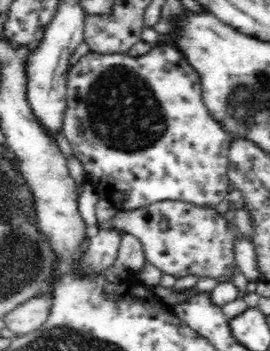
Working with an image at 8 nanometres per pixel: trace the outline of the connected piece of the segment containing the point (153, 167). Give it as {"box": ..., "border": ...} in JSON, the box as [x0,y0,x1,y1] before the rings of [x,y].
{"box":[62,45,230,213],"border":[[[156,45],[142,57],[128,57],[128,54],[98,54],[89,52],[79,60],[76,65],[69,69],[66,81],[66,113],[62,131],[68,138],[76,156],[84,166],[88,180],[93,187],[98,189],[108,199],[119,213],[132,211],[146,204],[156,203],[164,200],[184,200],[188,203],[206,207],[210,204],[218,205],[226,200],[229,194],[229,147],[228,139],[230,133],[222,127],[222,124],[209,111],[208,105],[204,102],[204,88],[202,87],[201,75],[194,70],[193,64],[181,53],[176,51],[174,46]]]}

